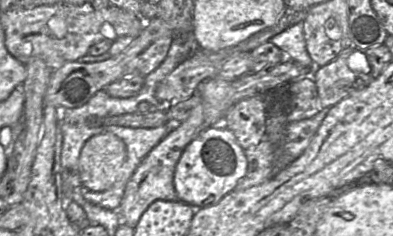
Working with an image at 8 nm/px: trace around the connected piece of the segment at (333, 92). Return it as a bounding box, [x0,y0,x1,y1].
[312,46,373,109]

